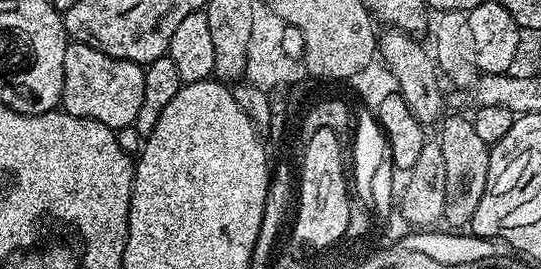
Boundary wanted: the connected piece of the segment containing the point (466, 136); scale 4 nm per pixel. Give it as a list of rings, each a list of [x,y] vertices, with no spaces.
[[[444,115],[438,128],[440,137],[438,136],[437,142],[441,146],[441,154],[445,154],[443,220],[451,223],[448,225],[452,229],[463,230],[470,225],[473,213],[477,210],[477,202],[481,202],[481,194],[485,194],[491,150],[488,144],[481,142],[477,130],[473,130],[473,122],[466,115],[464,117]]]

